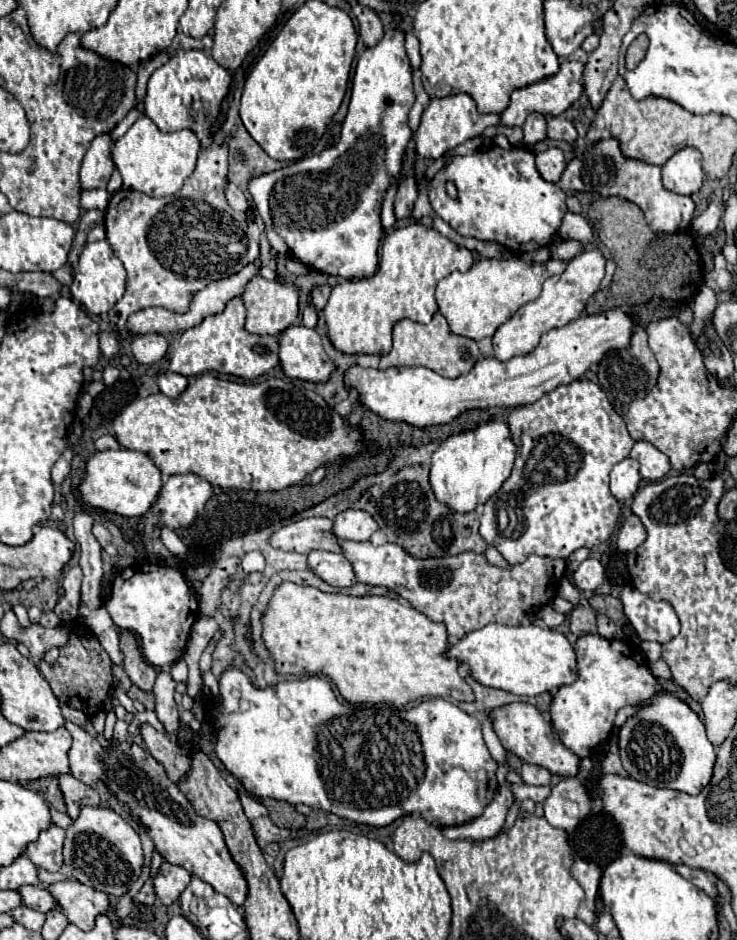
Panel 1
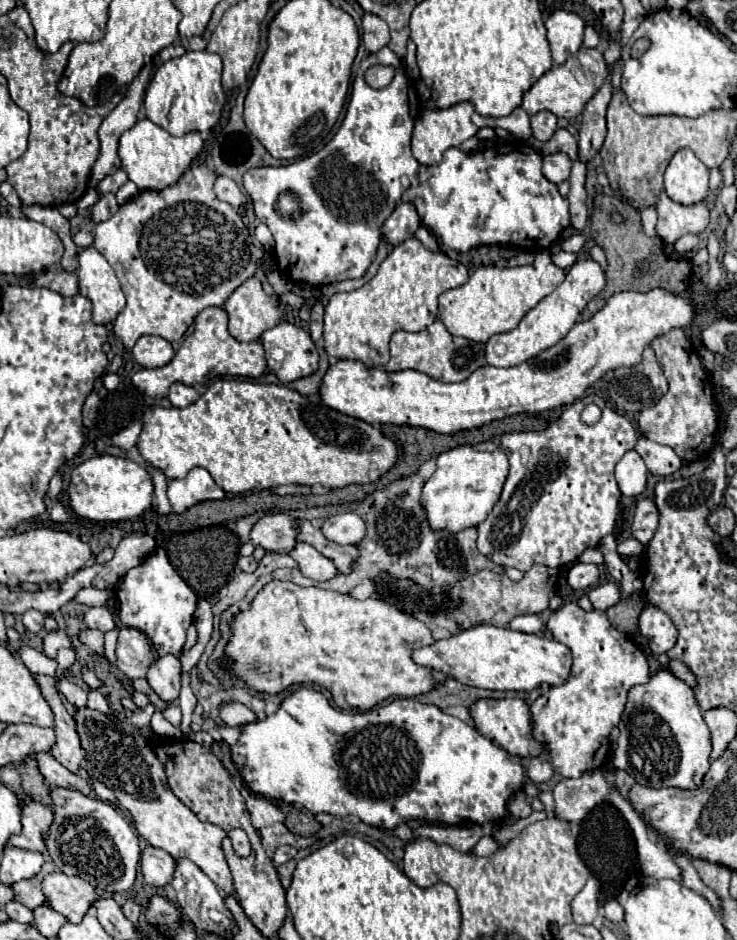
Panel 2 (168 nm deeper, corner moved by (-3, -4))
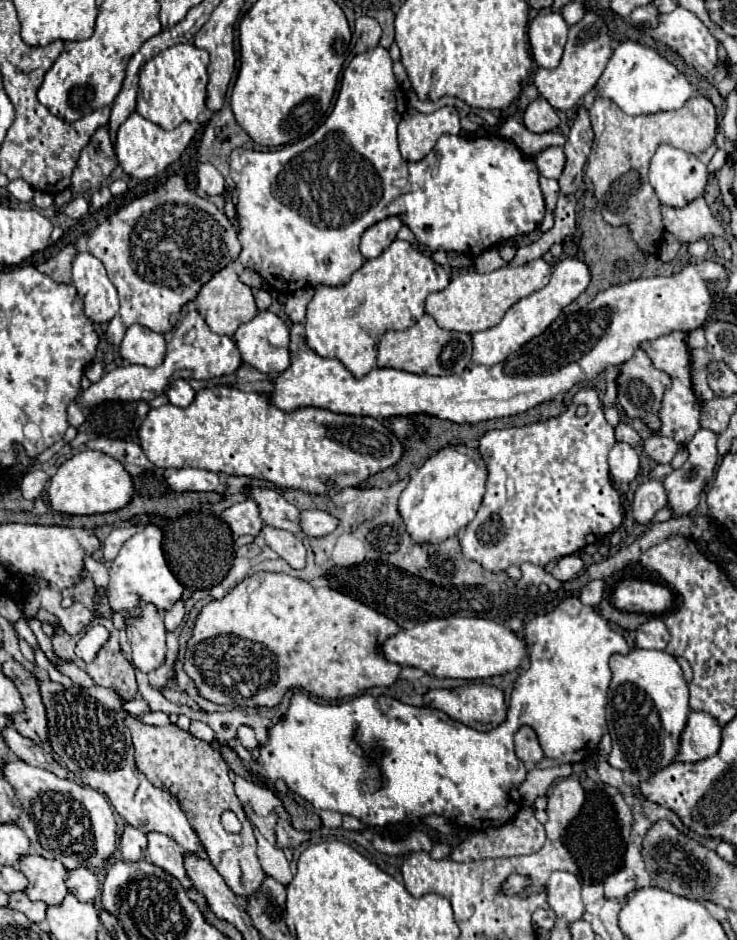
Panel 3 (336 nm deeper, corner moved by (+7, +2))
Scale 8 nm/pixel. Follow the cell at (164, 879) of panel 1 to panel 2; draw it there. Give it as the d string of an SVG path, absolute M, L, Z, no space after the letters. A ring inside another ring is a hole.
M148 846L140 858L144 880L154 888L164 888L172 882L172 872L176 872L176 860L154 846Z

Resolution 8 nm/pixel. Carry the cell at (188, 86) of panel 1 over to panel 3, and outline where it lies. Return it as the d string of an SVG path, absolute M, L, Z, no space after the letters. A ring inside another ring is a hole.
M178 44L146 62L140 72L140 92L136 96L136 112L150 122L172 130L182 122L196 122L198 114L206 108L208 84L208 52L192 44Z

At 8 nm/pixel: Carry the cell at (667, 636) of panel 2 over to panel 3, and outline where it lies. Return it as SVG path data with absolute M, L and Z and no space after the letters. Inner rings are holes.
M650 618L636 630L636 646L648 650L666 650L670 634L660 618Z

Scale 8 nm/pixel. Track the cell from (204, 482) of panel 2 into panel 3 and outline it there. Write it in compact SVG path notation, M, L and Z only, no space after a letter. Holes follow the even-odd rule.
M180 468L172 470L168 476L168 484L176 492L196 490L196 492L212 492L218 488L218 474L198 468Z

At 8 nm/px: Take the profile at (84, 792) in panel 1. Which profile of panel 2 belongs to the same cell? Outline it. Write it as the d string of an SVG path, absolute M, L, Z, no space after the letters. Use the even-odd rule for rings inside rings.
M36 754L36 760L38 760L38 768L50 788L72 788L86 796L92 794L92 788L88 786L88 782L84 778L80 778L78 774L68 772L52 754Z

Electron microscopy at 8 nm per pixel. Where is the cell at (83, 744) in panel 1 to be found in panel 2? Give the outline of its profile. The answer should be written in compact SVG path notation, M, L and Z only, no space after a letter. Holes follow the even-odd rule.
M34 676L34 678L56 716L56 726L54 726L56 744L52 748L52 756L70 772L78 772L84 762L84 748L80 744L80 734L76 732L76 722L64 708L60 694L54 686L54 678L50 676Z

